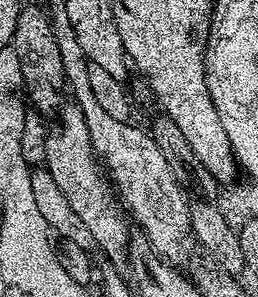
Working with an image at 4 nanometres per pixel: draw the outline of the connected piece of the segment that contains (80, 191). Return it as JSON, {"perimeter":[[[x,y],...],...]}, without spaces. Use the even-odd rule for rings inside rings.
{"perimeter":[[[67,104],[54,119],[55,127],[43,142],[43,158],[49,175],[69,200],[70,207],[77,212],[78,219],[89,228],[99,252],[107,257],[110,265],[119,268],[128,261],[127,247],[131,245],[132,231],[127,231],[124,213],[113,195],[112,185],[105,177],[95,150],[91,147],[88,125],[82,110],[76,104]],[[100,170],[100,171],[99,171]],[[123,215],[123,216],[122,216]]]}

